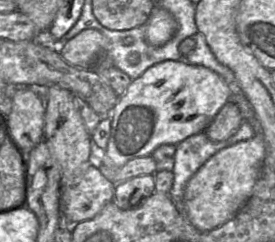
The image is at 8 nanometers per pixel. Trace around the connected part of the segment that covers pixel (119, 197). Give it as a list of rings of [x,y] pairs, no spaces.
[[[142,175],[115,185],[113,202],[122,210],[139,208],[155,193],[155,175]]]

